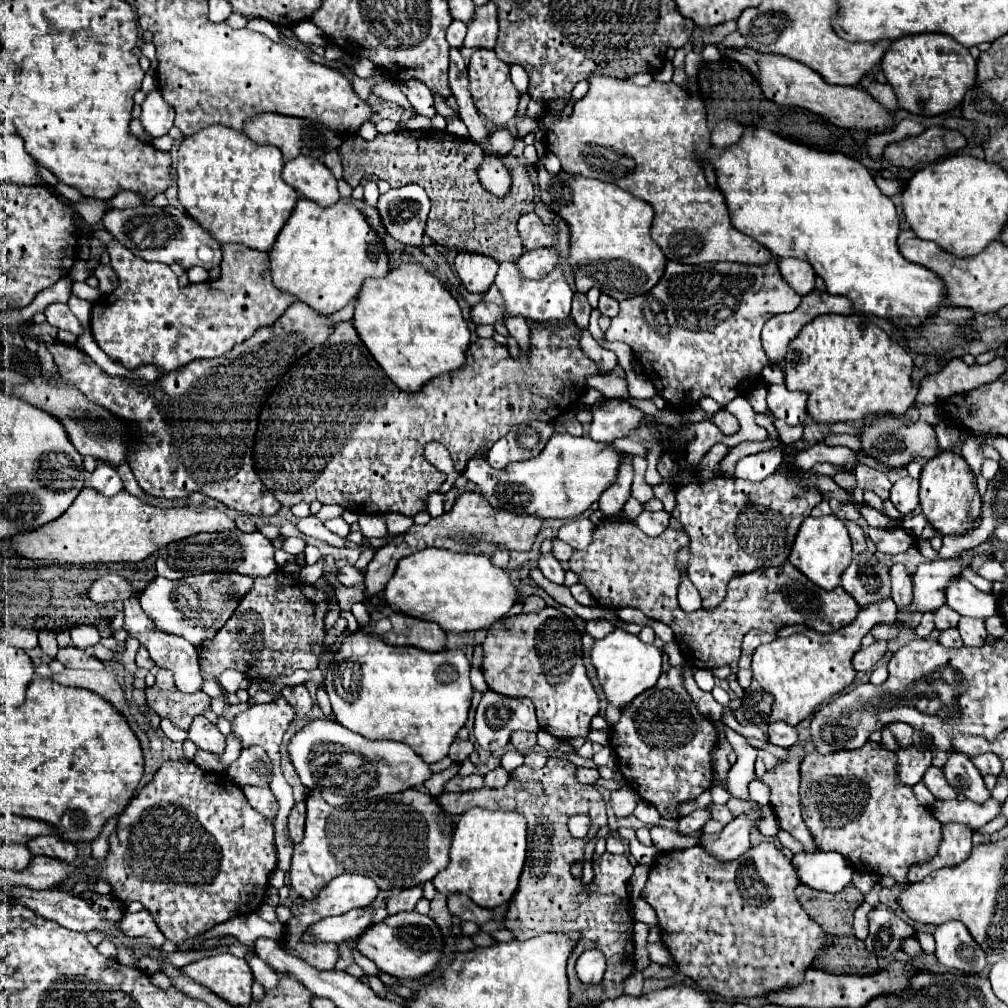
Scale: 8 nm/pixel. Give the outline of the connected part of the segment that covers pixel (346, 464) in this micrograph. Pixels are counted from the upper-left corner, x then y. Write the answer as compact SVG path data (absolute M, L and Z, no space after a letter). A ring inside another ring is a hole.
M337 323L323 345L313 347L307 355L291 365L265 403L259 415L259 429L253 449L257 475L261 477L263 485L273 491L283 507L293 507L301 501L319 501L323 505L341 505L359 515L383 515L395 511L407 517L415 517L419 511L425 511L427 495L435 493L447 479L445 473L437 471L423 457L425 443L443 443L451 453L455 469L463 473L469 459L473 459L485 447L491 449L493 443L509 433L513 425L535 419L553 423L561 415L561 409L571 411L579 403L587 389L587 379L601 373L599 367L583 353L579 343L581 327L575 323L561 327L531 327L529 353L519 351L517 359L509 355L505 345L499 345L493 339L477 339L469 345L469 361L461 371L431 379L419 393L405 393L383 373L377 361L371 357L367 347L361 343L353 323ZM293 417L297 417L301 427L305 427L303 421L307 421L307 427L301 429L301 433L313 433L299 435L295 451L305 449L301 453L293 453L291 447L295 431Z

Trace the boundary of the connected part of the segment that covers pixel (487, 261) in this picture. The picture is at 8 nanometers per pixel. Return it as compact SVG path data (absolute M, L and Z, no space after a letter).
M459 253L455 257L455 271L469 293L485 293L497 275L499 263L485 255Z

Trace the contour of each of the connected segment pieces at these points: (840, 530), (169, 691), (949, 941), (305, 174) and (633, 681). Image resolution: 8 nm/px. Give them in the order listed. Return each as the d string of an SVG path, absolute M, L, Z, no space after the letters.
M835 515L809 517L809 519L805 519L805 523L801 525L801 529L797 533L795 545L789 555L789 563L793 563L815 585L829 591L841 583L841 575L849 567L851 555L853 555L851 539L847 535L847 527L841 519L837 519Z
M159 669L155 685L147 687L145 693L147 693L147 709L151 713L157 713L159 717L169 719L179 729L189 729L191 719L203 715L205 709L211 707L211 697L205 693L185 695L177 691L173 677L165 669Z
M947 921L935 931L937 941L937 959L939 963L965 971L969 975L981 975L987 967L983 949L973 941L967 927L959 921Z
M299 155L297 159L287 161L283 169L283 181L299 191L305 199L315 201L321 207L329 207L341 199L333 173L313 157Z
M615 629L605 639L599 639L591 647L591 663L597 671L597 679L603 687L605 699L617 707L623 709L629 705L639 693L653 687L661 675L661 649L655 645L645 645L639 641L637 635L631 635L623 629Z

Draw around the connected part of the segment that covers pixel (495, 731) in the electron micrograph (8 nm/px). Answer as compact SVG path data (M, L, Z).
M487 691L475 715L475 737L485 751L503 749L513 731L539 731L535 707L529 699L513 699Z

